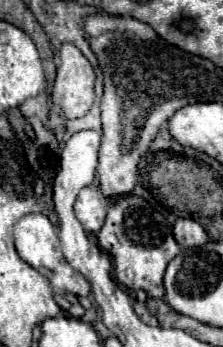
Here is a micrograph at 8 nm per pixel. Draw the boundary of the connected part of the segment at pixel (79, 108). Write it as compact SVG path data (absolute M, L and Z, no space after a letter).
M64 43L60 67L52 85L50 103L60 107L66 119L84 117L94 103L94 71L78 47Z

